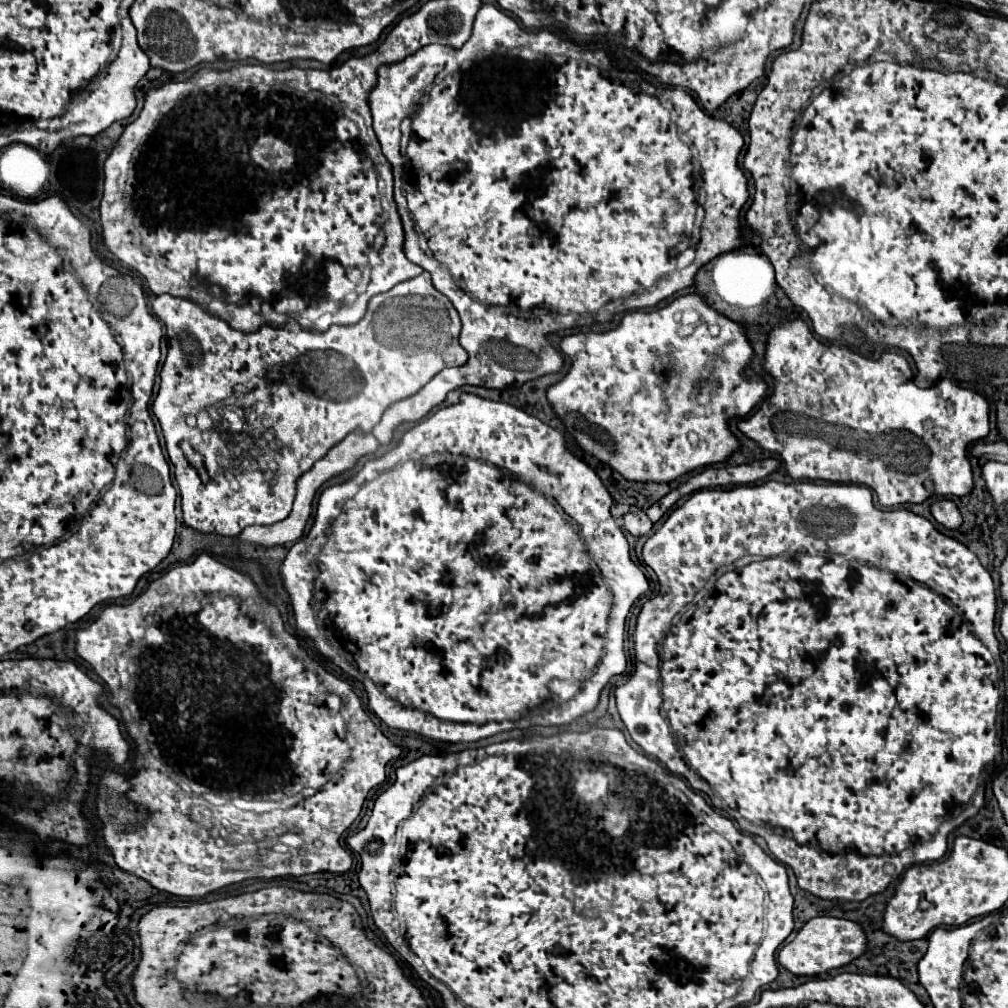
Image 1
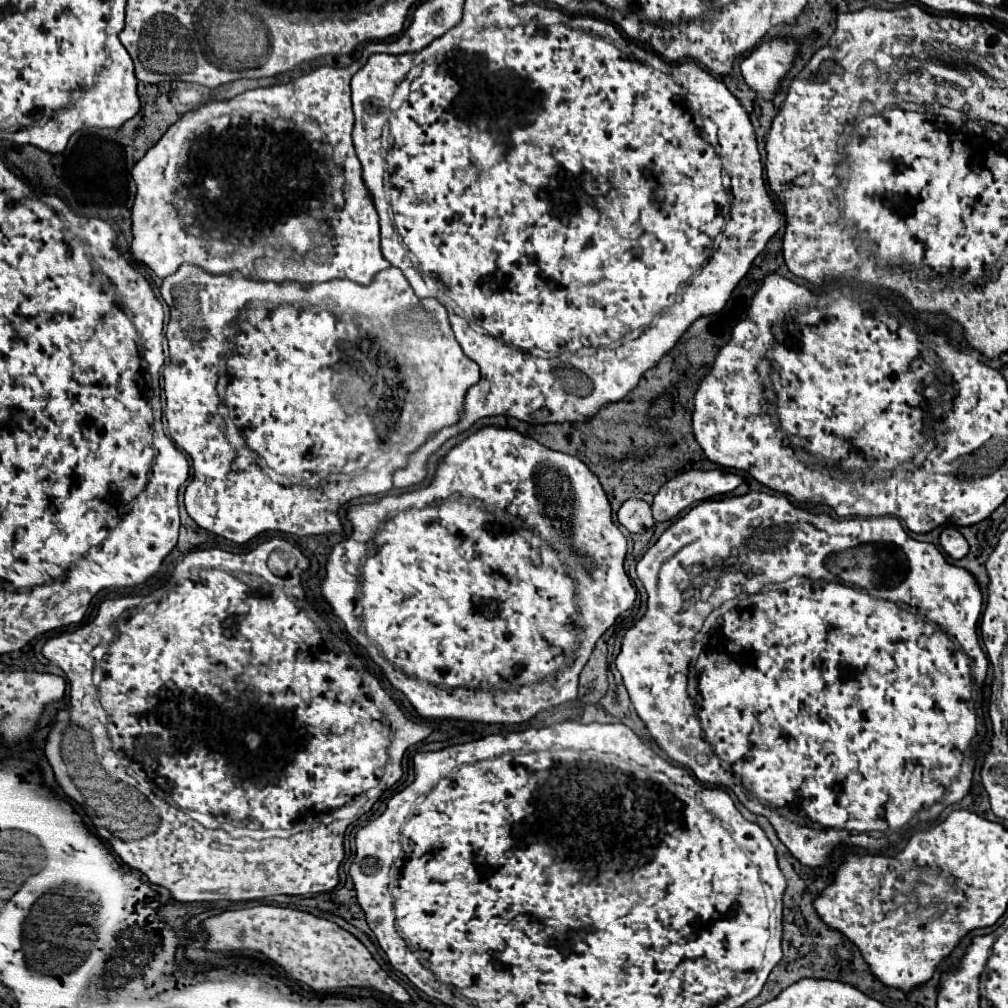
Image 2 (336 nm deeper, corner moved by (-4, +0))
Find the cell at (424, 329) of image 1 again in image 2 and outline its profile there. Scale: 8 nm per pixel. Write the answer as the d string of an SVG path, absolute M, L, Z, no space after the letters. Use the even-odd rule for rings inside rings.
M183 263L173 275L163 279L163 283L161 283L161 297L165 299L165 303L171 309L171 319L169 319L169 325L167 325L167 339L169 339L171 361L165 367L165 371L163 371L163 389L165 389L165 397L167 397L167 401L165 401L165 415L167 415L169 435L171 435L173 443L191 457L191 465L193 465L193 479L191 479L191 483L185 489L185 507L187 507L189 517L199 527L203 527L203 529L207 529L207 531L211 531L215 535L221 535L221 537L225 537L225 539L229 539L233 543L239 543L239 545L247 543L251 537L255 537L255 535L259 535L263 531L283 531L283 533L299 535L299 537L305 537L305 535L329 535L329 533L343 535L343 525L341 525L339 515L337 515L339 507L349 503L351 499L357 499L357 497L363 497L363 495L383 495L383 493L387 493L393 487L393 471L397 471L397 469L407 465L407 455L415 453L421 447L421 443L425 443L433 433L437 433L437 431L441 431L445 427L451 427L453 423L457 423L463 417L465 393L481 377L479 375L479 367L463 353L461 345L457 343L457 339L455 339L455 335L451 331L449 319L447 319L445 307L437 299L421 299L421 297L417 297L413 293L413 289L409 287L405 275L401 275L401 271L397 267L389 267L389 269L381 271L381 273L377 273L373 277L371 285L359 285L350 280L339 279L313 283L313 285L303 285L303 283L293 283L293 281L283 281L283 285L273 285L273 283L261 283L261 281L245 279L239 271L233 271L231 275L209 275L207 271L203 271L201 267L197 267L193 263ZM229 327L235 327L235 343L229 345L225 372L225 329L229 329ZM341 343L345 343L345 345L341 345ZM389 357L395 357L394 360L400 384L403 386L403 390L407 388L405 413L401 417L401 415L397 415L397 411L393 411L393 409L397 409L397 401L393 401L397 397L389 397L392 391L386 384L384 386L387 408L378 411L378 408L371 410L371 407L369 407L369 412L371 412L369 413L371 419L369 419L369 415L359 409L359 387L375 387L375 381L383 381L383 377L389 377ZM359 371L379 371L379 373L371 373L371 375L363 373L363 377L359 377ZM219 373L225 374L219 376ZM217 377L219 377L218 383ZM217 391L219 395L217 395ZM219 397L221 398L220 404ZM223 420L227 439L237 451L227 443L227 439L223 435L223 429L221 429ZM255 451L259 453L259 456ZM235 457L237 458L235 459ZM252 462L257 463L260 468L265 468L267 463L266 473L268 473L270 479L267 475L263 475L263 471L257 465L250 465ZM233 466L238 468L237 471L231 471ZM282 475L285 475L293 483L291 487L283 487L283 485L288 486L290 483L286 482ZM330 475L334 475L334 482L330 482ZM338 475L340 475L340 481ZM323 479L328 480L328 482L321 483ZM273 481L276 483L273 483ZM301 485L305 485L305 487L301 487Z

